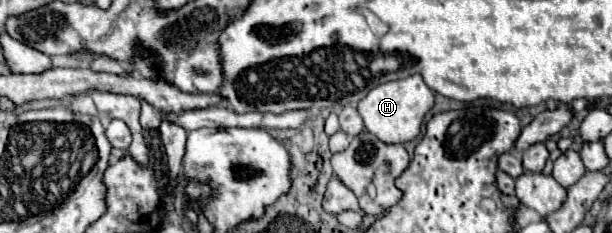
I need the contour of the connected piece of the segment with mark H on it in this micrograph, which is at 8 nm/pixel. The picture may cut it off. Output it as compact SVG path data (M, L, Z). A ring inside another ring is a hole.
M412 74L408 78L384 82L372 88L368 96L358 102L358 112L370 134L374 134L386 144L404 144L420 134L424 116L426 112L432 110L432 106L434 106L434 92L426 86L420 74Z

